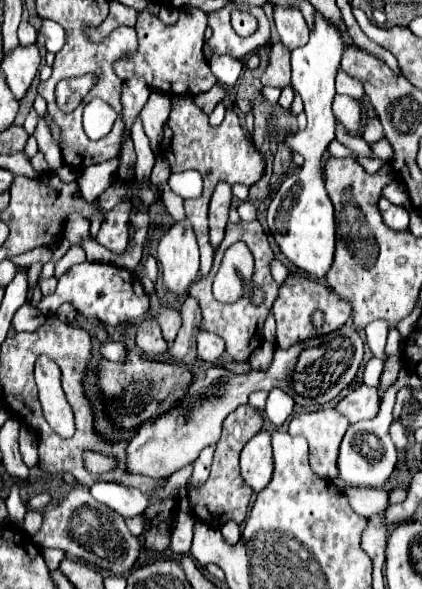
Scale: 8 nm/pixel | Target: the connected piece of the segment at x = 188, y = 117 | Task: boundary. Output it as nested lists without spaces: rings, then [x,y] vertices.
[[[172,97],[172,113],[170,113],[170,119],[166,123],[166,129],[172,135],[170,149],[176,157],[176,161],[172,165],[172,171],[180,173],[180,171],[194,169],[204,179],[202,195],[196,197],[196,199],[184,201],[184,211],[186,211],[186,217],[194,225],[198,245],[200,245],[200,275],[206,277],[210,267],[212,267],[212,257],[214,257],[214,249],[208,241],[208,201],[210,201],[210,195],[212,195],[214,187],[220,181],[226,181],[228,185],[240,183],[240,185],[252,187],[264,175],[266,159],[254,147],[252,137],[242,131],[238,111],[232,105],[226,107],[226,117],[224,117],[222,125],[220,127],[210,127],[208,125],[208,116],[192,103],[192,97]]]

